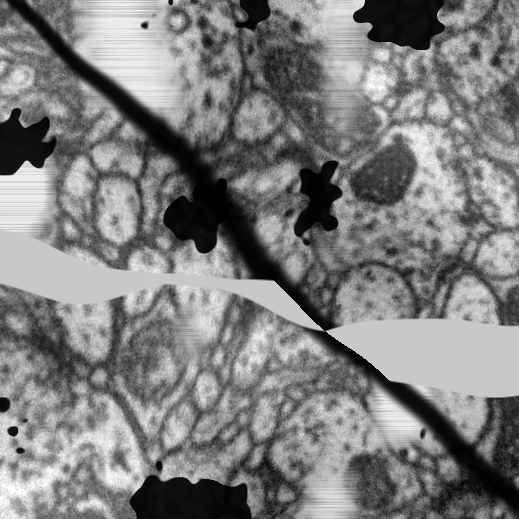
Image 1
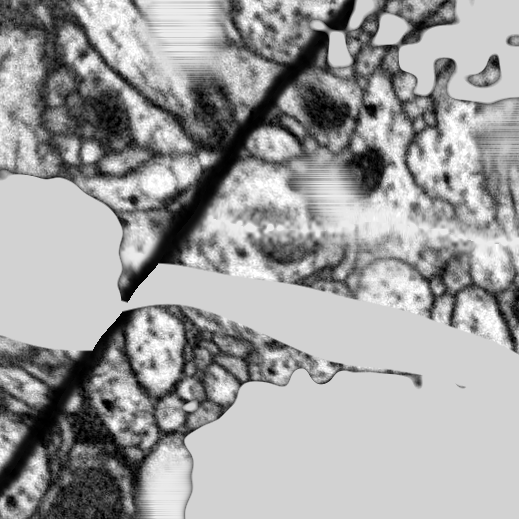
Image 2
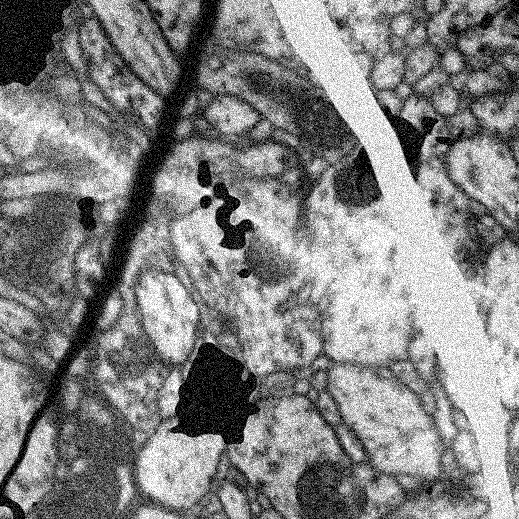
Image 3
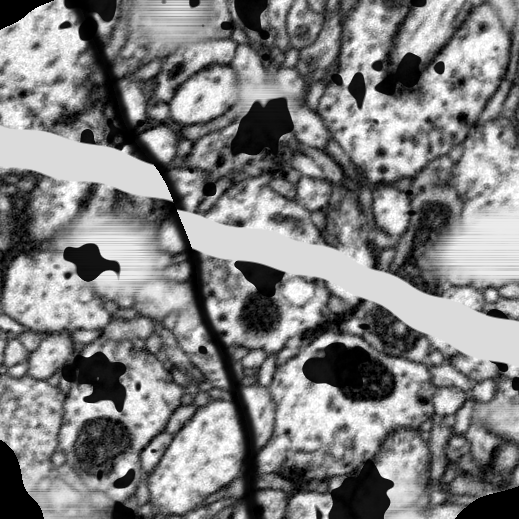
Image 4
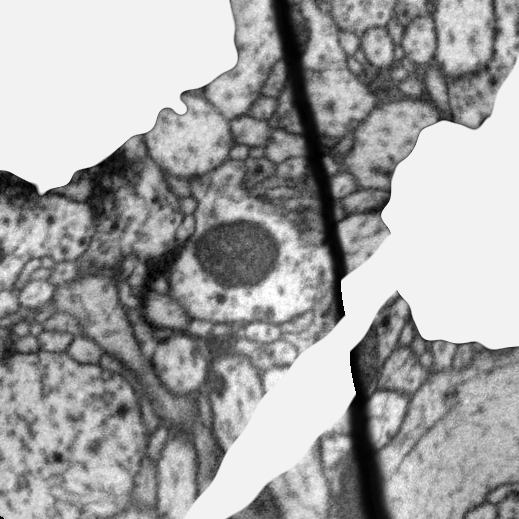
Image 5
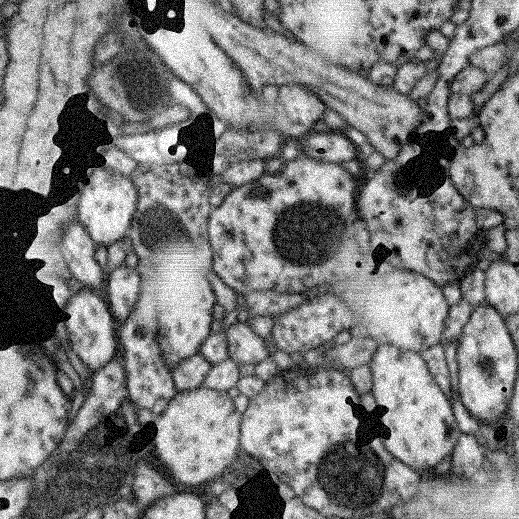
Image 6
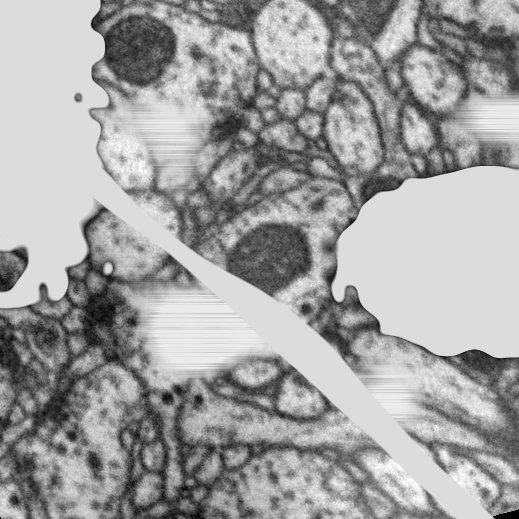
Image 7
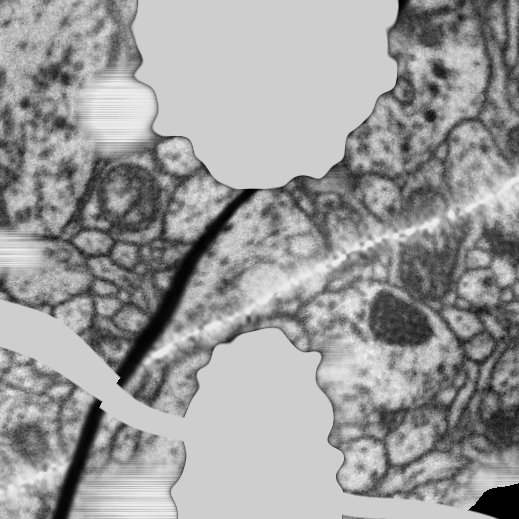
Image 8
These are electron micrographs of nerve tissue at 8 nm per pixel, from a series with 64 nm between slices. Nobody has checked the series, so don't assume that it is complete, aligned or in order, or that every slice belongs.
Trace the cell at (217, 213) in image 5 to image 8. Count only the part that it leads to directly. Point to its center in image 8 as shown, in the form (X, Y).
(253, 249)

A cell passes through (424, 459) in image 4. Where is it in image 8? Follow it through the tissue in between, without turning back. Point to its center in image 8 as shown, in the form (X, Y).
(416, 436)

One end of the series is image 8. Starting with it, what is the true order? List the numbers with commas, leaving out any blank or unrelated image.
8, 1, 4, 3, 2, 6, 7, 5

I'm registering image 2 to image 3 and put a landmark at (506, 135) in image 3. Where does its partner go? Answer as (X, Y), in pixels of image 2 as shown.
(469, 119)

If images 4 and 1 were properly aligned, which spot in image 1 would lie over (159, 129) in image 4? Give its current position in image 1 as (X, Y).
(131, 261)

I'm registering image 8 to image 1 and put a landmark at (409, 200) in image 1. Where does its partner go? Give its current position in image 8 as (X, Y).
(383, 352)

